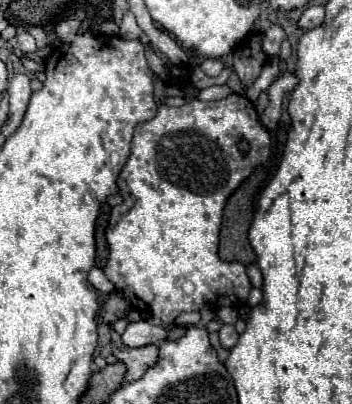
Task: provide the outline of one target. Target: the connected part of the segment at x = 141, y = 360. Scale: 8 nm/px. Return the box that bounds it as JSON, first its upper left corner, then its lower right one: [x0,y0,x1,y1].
[110,330,158,382]

